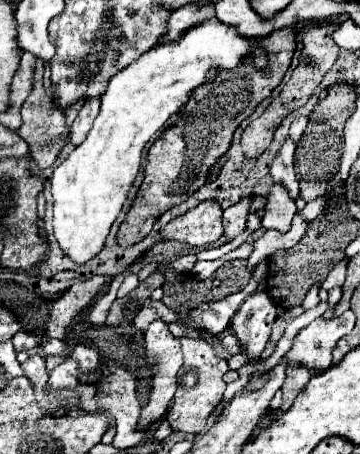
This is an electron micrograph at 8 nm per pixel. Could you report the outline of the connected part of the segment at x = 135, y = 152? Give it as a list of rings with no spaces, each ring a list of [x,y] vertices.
[[[208,18],[188,28],[176,42],[150,48],[110,78],[92,130],[86,140],[54,168],[50,180],[54,196],[54,236],[76,264],[88,262],[102,250],[108,230],[138,174],[140,156],[148,140],[184,106],[194,88],[214,78],[214,68],[230,70],[238,66],[244,56],[252,56],[256,68],[266,66],[264,50],[250,44],[250,38],[244,38],[218,18]]]

